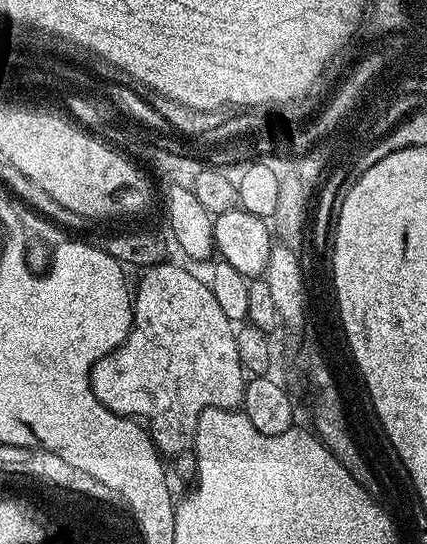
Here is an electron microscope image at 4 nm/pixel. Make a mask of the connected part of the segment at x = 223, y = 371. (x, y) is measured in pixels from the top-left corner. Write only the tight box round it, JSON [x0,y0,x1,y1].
[92,261,246,471]

